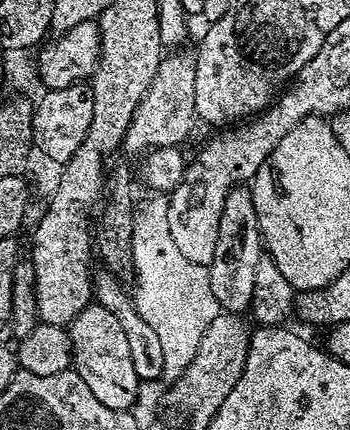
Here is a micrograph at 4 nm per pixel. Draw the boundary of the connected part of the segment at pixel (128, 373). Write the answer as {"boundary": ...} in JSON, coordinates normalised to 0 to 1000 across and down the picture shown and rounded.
{"boundary":[[[254,709],[223,728],[223,737],[191,763],[206,788],[206,842],[211,858],[246,886],[257,914],[329,956],[374,956],[394,923],[406,884],[383,863],[380,833],[371,826],[369,795],[340,756],[334,737],[314,721],[277,709]]]}

